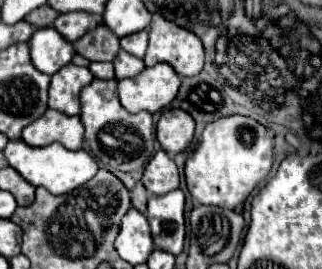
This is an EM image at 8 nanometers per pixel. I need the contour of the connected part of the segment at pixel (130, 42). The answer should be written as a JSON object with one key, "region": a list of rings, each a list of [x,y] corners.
{"region":[[[144,29],[144,31],[132,33],[128,37],[122,37],[120,39],[120,47],[124,51],[128,51],[128,53],[132,53],[132,55],[136,55],[136,57],[142,59],[144,53],[146,53],[146,47],[148,47],[148,31]]]}

